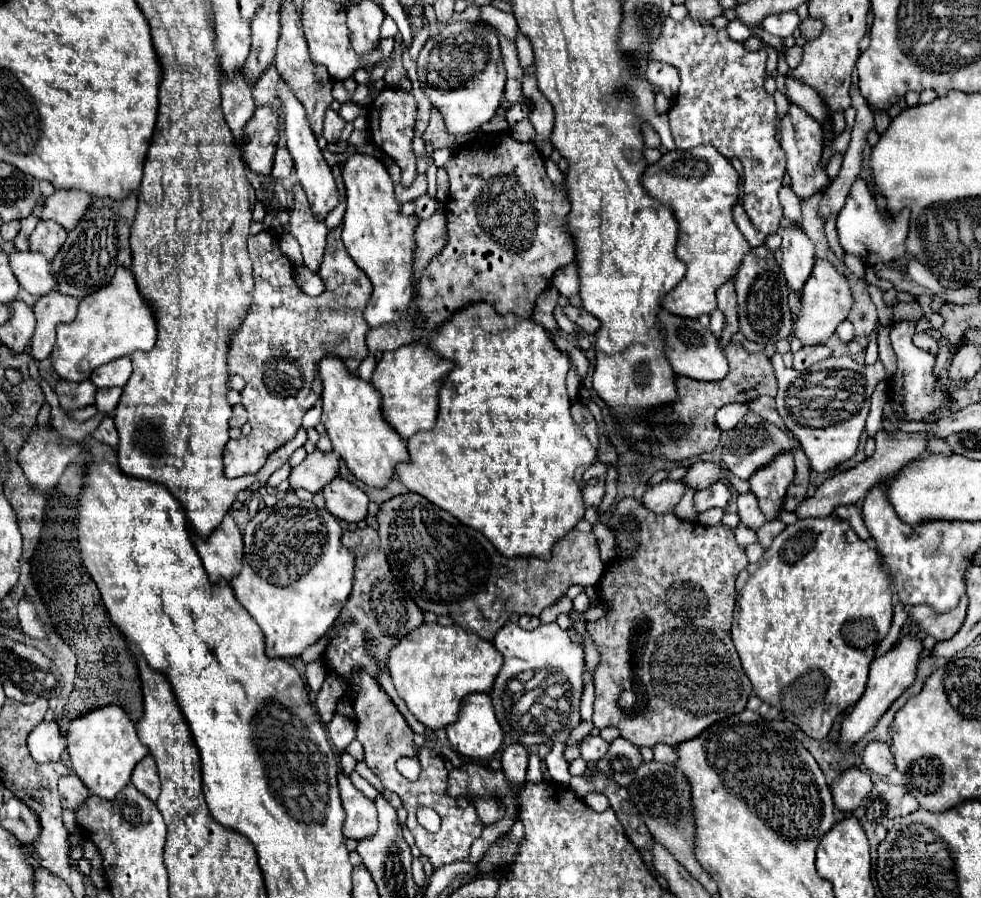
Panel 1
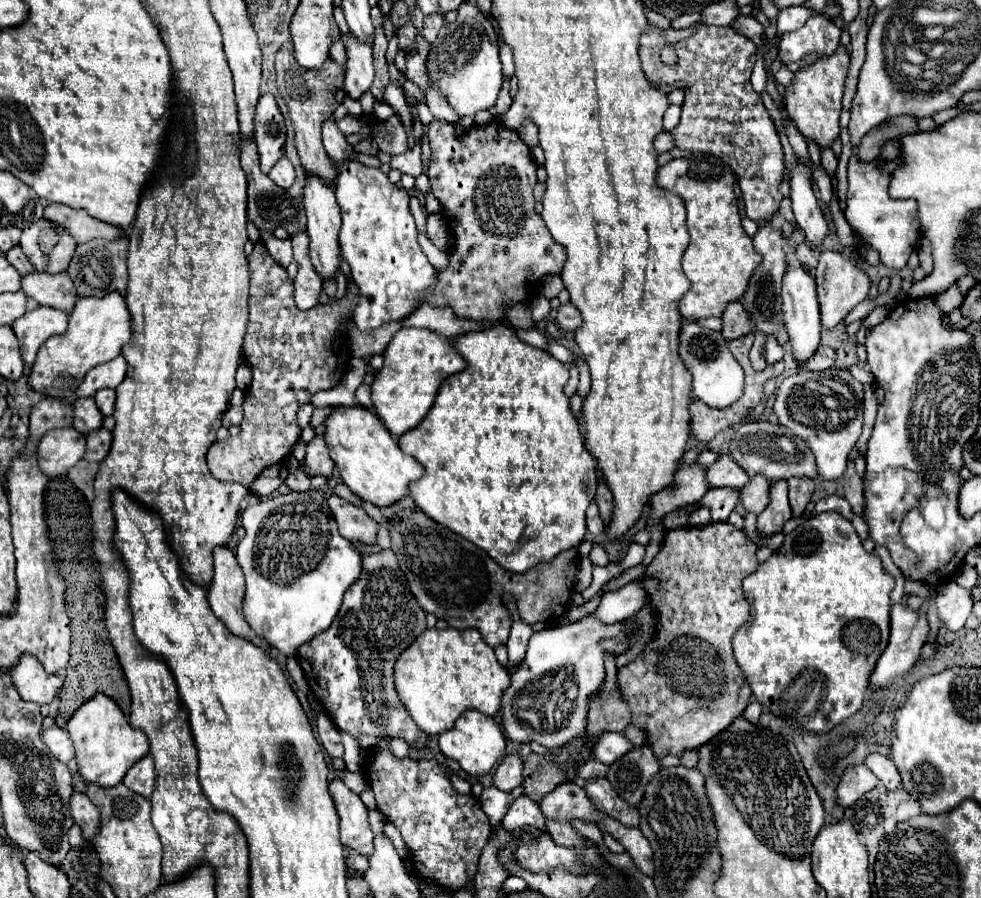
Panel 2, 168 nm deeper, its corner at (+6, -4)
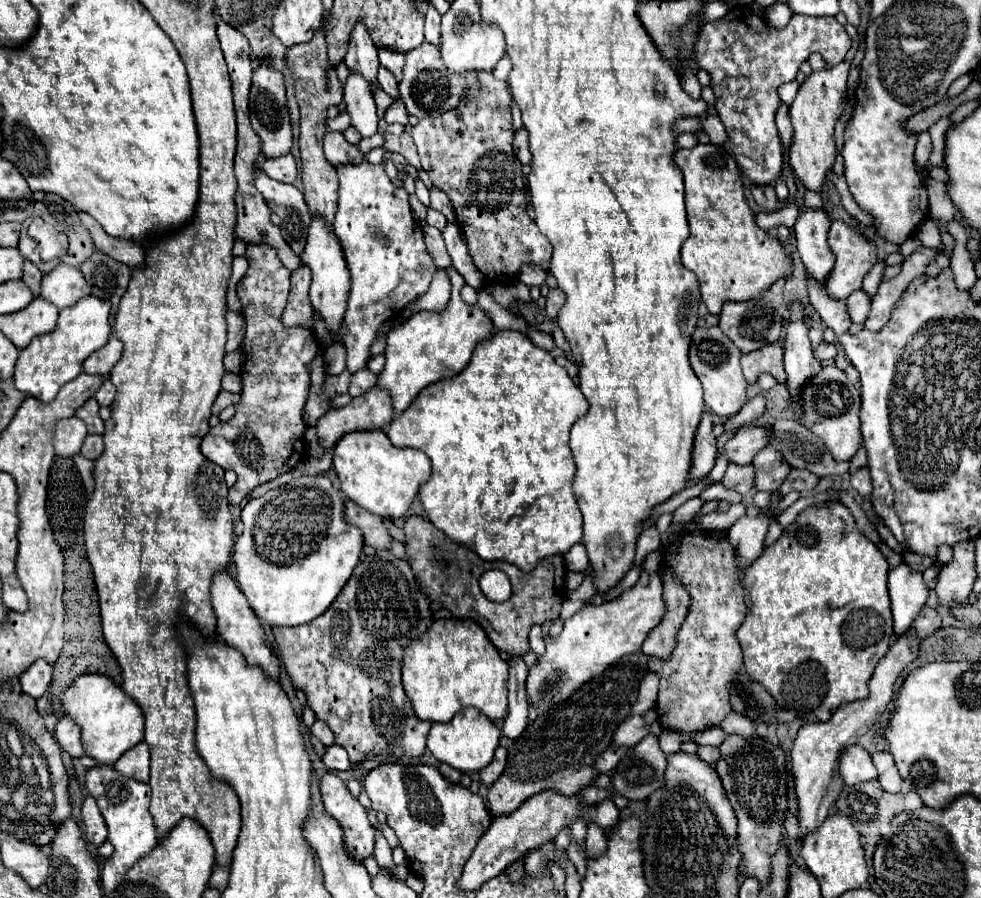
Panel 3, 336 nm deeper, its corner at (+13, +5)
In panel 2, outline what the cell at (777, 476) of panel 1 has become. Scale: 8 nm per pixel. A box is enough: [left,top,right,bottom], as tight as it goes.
[756,481,792,537]

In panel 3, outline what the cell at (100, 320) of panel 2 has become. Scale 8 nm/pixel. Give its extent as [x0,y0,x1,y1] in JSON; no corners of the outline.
[15,296,111,402]

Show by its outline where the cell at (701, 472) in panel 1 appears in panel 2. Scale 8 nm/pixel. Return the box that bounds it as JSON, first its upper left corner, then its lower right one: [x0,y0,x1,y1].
[708,455,750,489]

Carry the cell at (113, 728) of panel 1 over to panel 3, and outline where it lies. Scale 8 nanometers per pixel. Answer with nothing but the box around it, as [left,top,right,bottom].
[63,674,145,764]

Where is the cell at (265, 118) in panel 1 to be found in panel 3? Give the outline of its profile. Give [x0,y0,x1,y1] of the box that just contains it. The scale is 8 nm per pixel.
[249,66,293,158]

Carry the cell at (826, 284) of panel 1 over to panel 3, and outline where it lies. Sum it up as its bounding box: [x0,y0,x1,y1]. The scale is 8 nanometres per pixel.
[825,222,877,300]

